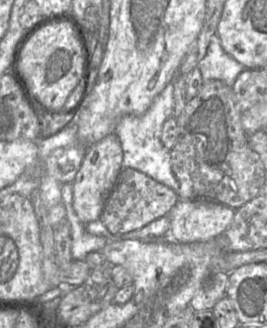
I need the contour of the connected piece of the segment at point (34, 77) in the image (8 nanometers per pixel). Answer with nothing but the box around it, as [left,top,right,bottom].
[16,22,82,111]

